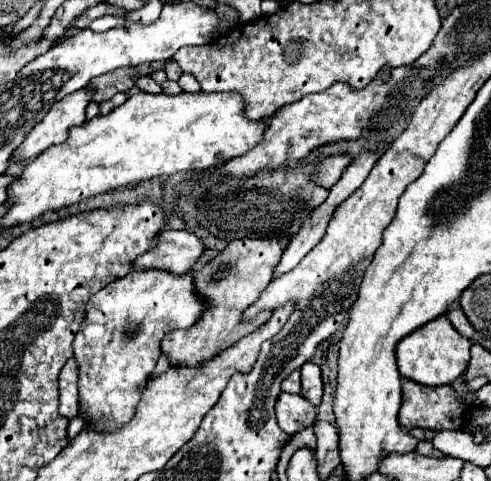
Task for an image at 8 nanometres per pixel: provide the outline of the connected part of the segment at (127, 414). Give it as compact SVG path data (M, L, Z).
M134 271L134 273L128 273L126 277L122 279L116 279L112 281L108 287L104 287L100 293L92 295L90 303L88 303L88 309L84 313L84 321L76 333L76 339L74 339L74 357L76 357L76 363L78 363L78 389L80 389L80 413L86 421L94 421L94 425L98 429L106 429L106 431L112 431L124 423L128 423L136 411L136 403L140 399L140 387L144 387L148 375L154 371L156 367L156 359L160 357L160 343L164 339L164 335L172 329L188 329L196 323L196 319L204 313L204 303L202 299L198 299L196 291L194 291L194 283L192 283L192 273L186 273L186 275L168 275L166 271Z

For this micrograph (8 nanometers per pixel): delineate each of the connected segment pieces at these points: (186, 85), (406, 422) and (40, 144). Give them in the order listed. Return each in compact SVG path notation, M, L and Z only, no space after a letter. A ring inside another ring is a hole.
M184 73L184 75L178 79L178 85L180 85L182 91L186 91L186 93L198 93L198 91L200 91L200 85L196 83L196 79L194 79L190 73Z
M410 379L402 381L402 407L400 407L400 425L406 429L422 427L432 431L444 431L444 429L464 429L468 425L468 411L462 403L462 399L456 395L456 391L448 385L444 387L424 387Z
M84 87L54 103L46 117L30 131L28 139L18 147L18 151L14 151L14 157L34 159L50 145L62 143L68 137L70 127L86 121L86 107L90 101L92 89Z

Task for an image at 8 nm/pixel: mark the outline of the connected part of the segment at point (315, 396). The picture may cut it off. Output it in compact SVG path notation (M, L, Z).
M304 363L302 369L302 395L314 403L320 405L322 401L322 377L320 377L320 367L316 363Z

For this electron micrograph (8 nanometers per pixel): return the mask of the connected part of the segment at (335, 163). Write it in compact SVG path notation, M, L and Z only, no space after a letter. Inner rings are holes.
M338 153L338 155L328 155L322 163L316 165L316 175L314 175L314 183L324 187L324 189L332 189L338 179L342 177L342 173L346 171L346 167L352 163L352 157L348 153Z

